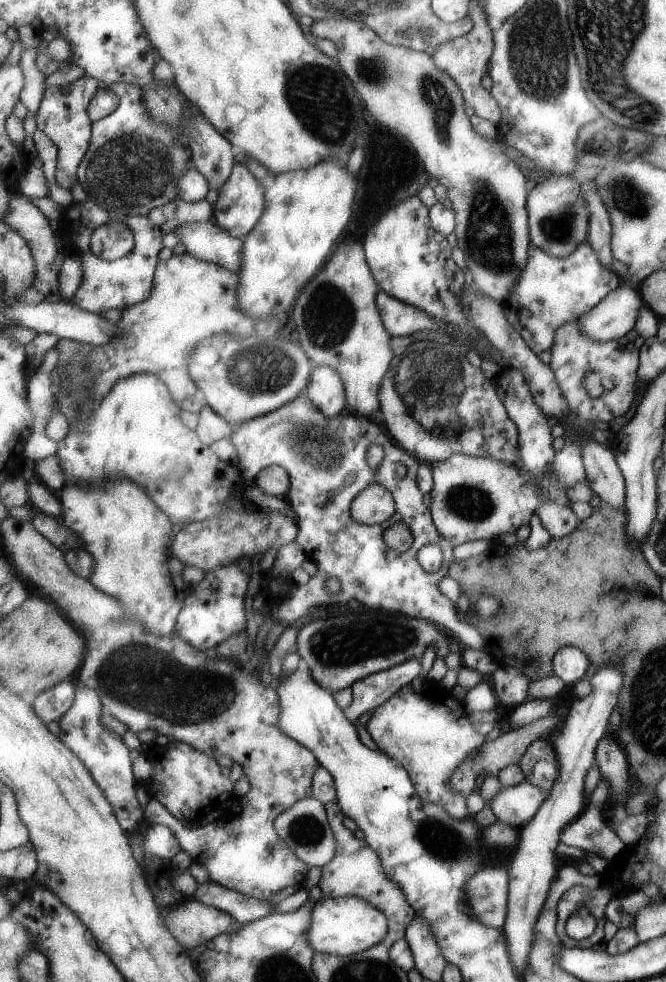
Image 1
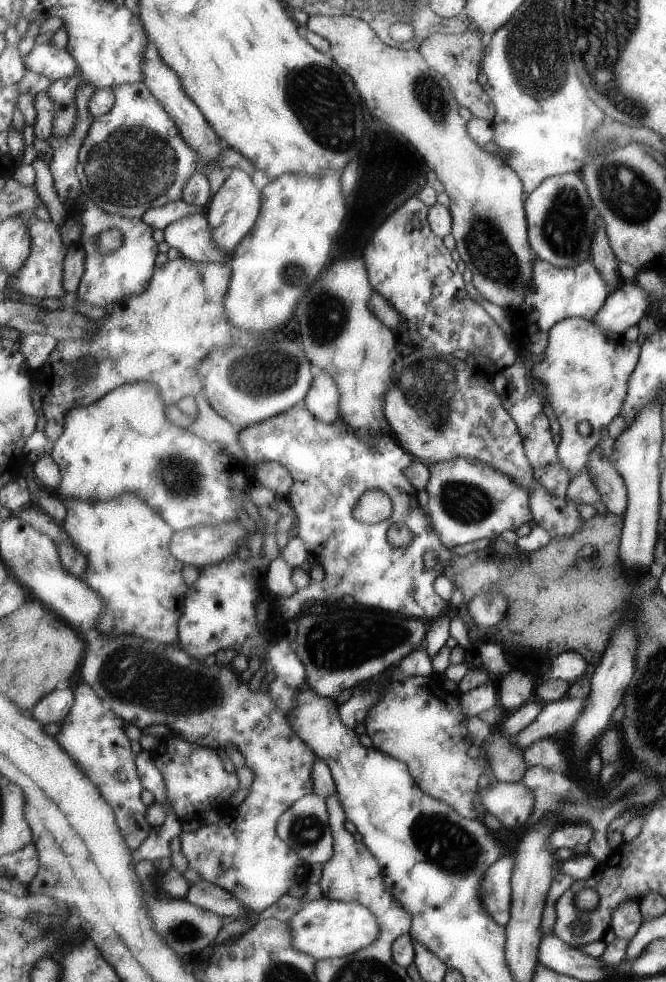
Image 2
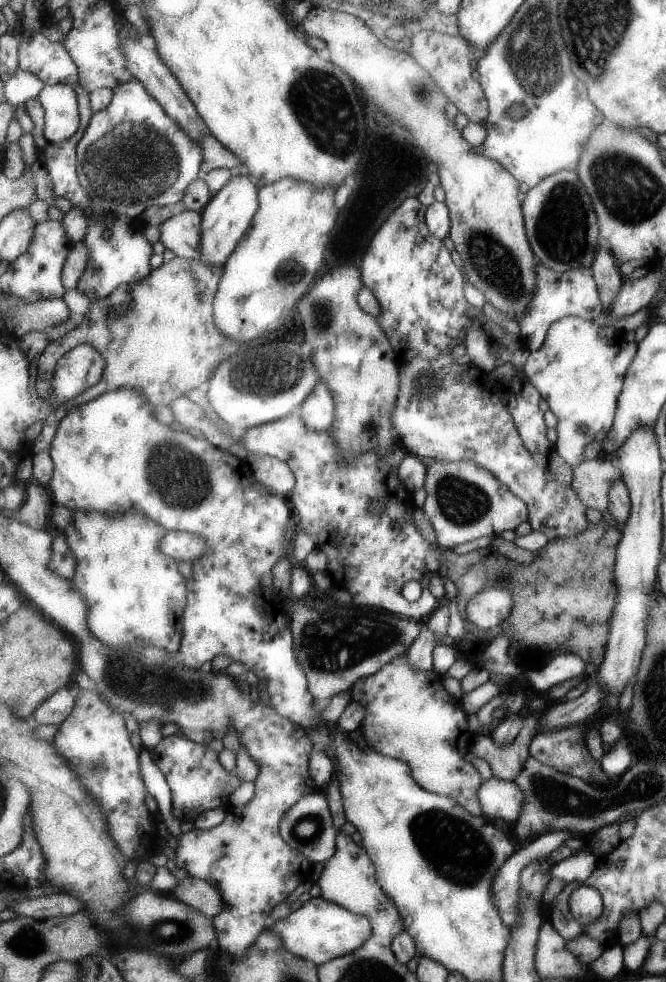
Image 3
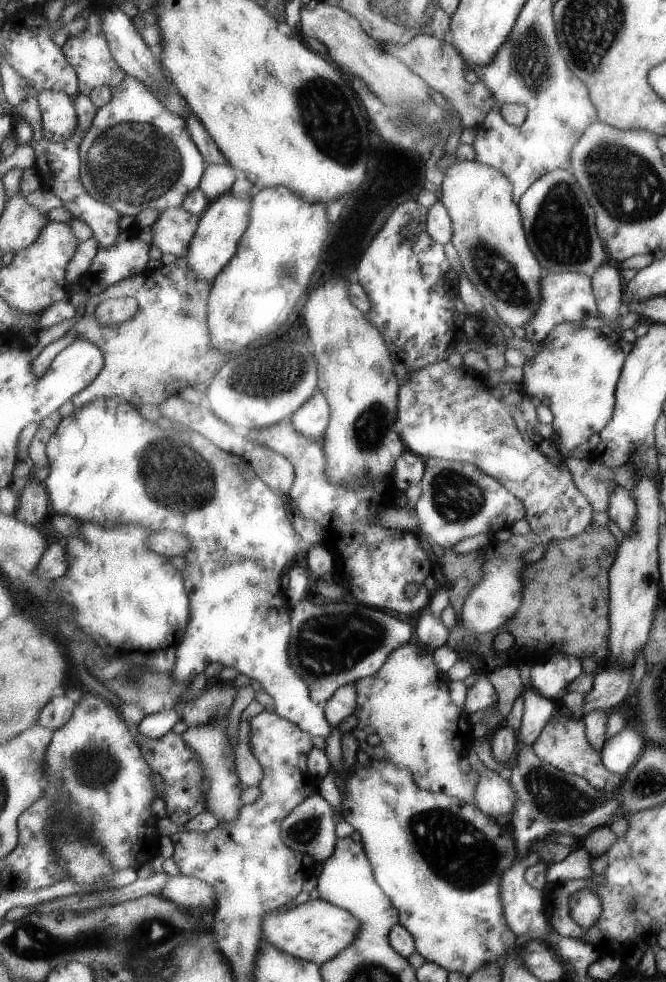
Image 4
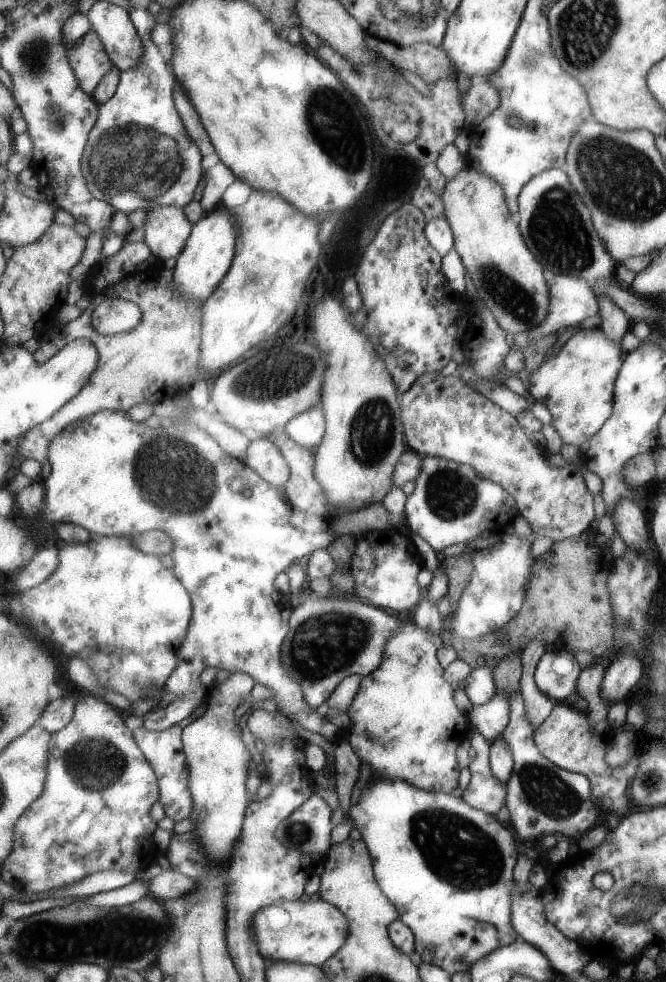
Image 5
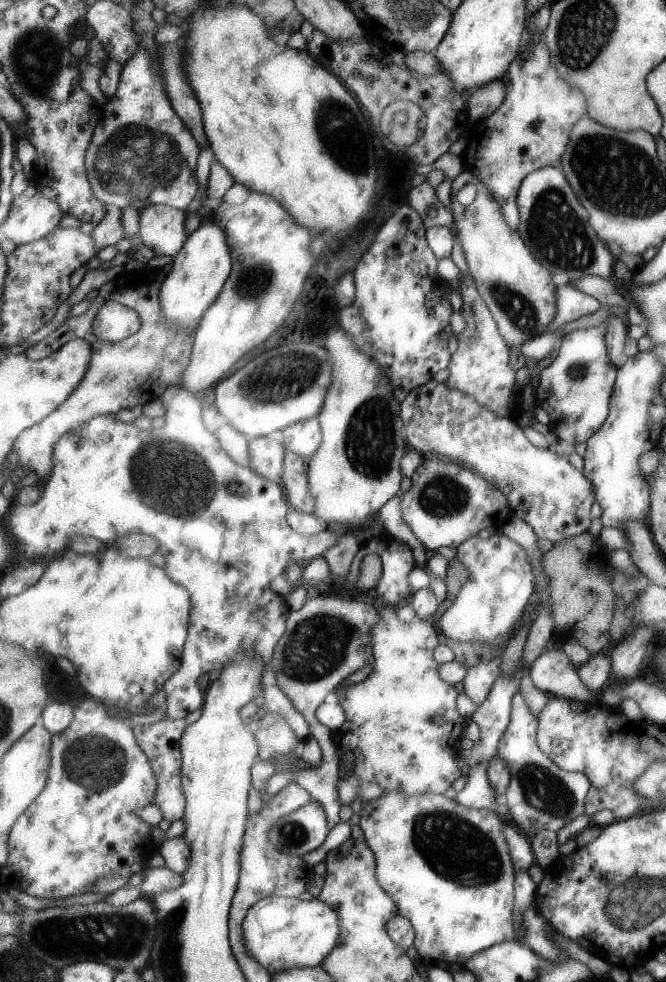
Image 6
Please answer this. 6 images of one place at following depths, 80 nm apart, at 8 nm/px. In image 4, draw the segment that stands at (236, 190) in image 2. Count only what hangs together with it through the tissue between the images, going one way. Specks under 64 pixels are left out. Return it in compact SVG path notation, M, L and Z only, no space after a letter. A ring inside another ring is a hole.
M229 189L217 200L210 201L210 206L201 215L194 239L191 240L188 255L185 257L190 269L198 279L208 280L213 286L214 280L222 274L222 270L234 258L240 240L249 226L252 200L251 195L240 197Z

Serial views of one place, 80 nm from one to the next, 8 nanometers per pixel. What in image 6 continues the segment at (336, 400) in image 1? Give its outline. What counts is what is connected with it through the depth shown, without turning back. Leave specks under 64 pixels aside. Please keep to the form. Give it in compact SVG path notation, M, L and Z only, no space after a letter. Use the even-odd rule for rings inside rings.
M318 416L289 425L281 431L284 446L287 449L293 449L308 461L317 452L323 440L322 426Z

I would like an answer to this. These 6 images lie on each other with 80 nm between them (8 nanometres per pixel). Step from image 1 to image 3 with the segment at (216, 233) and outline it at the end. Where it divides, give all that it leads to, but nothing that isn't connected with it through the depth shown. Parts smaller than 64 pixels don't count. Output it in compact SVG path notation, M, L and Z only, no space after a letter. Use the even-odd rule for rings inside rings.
M185 209L160 226L160 241L177 257L199 260L202 258L202 222L201 212Z

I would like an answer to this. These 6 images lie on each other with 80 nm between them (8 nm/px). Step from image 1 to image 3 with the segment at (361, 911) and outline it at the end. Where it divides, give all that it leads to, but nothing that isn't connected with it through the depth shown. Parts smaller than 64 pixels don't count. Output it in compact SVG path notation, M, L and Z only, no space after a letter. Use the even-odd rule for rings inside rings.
M319 896L308 900L287 918L271 925L270 929L278 932L288 951L320 965L360 949L372 935L372 922L365 913L353 912L342 904Z

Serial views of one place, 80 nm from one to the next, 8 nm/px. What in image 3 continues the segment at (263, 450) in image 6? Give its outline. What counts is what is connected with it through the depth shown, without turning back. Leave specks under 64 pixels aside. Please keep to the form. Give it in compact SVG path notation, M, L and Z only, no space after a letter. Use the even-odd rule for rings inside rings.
M250 453L247 463L258 482L276 495L288 498L296 487L293 469L282 460L269 455Z

